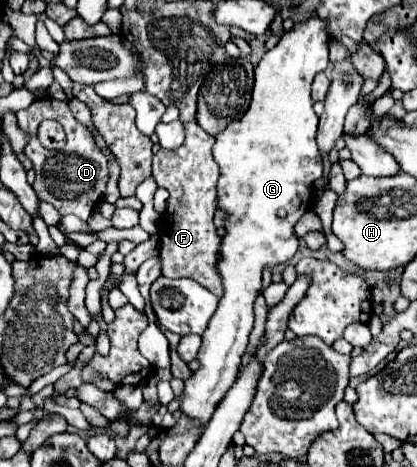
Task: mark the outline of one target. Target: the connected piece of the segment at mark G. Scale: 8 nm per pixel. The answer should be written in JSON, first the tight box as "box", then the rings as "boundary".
{"box":[169,16,329,428],"boundary":[[[313,16],[303,24],[295,24],[291,32],[285,32],[279,44],[271,48],[255,68],[255,86],[249,110],[239,120],[229,122],[229,126],[215,136],[213,158],[221,172],[217,182],[217,208],[227,214],[223,224],[225,234],[217,252],[217,272],[221,276],[223,296],[219,300],[217,312],[213,314],[207,330],[203,332],[203,344],[197,352],[199,368],[191,374],[189,380],[185,380],[185,390],[181,392],[181,396],[169,404],[169,412],[183,412],[191,420],[195,420],[195,426],[199,428],[205,428],[217,404],[225,398],[225,394],[237,380],[241,358],[247,352],[249,334],[253,330],[253,302],[261,292],[263,270],[285,264],[295,256],[299,248],[299,238],[293,226],[315,204],[313,182],[323,176],[323,164],[321,152],[315,142],[319,118],[313,110],[311,82],[317,72],[323,72],[329,66],[327,42],[327,22],[319,16]]]}

